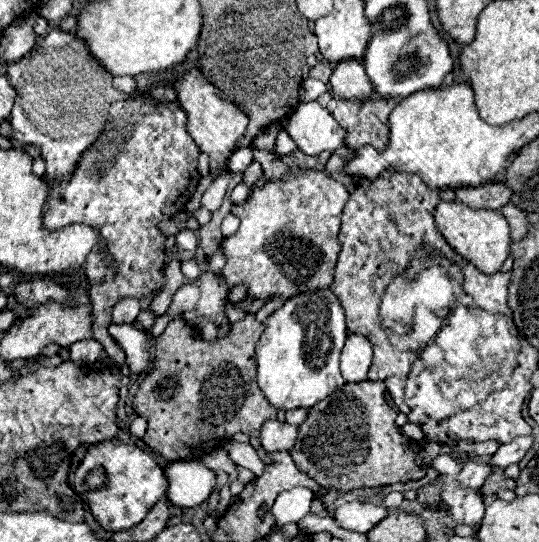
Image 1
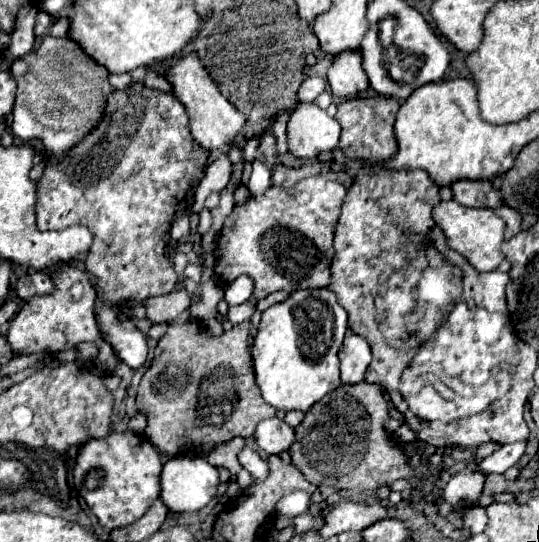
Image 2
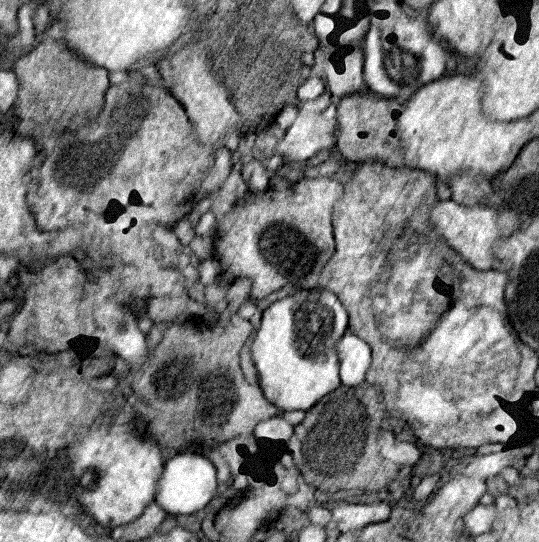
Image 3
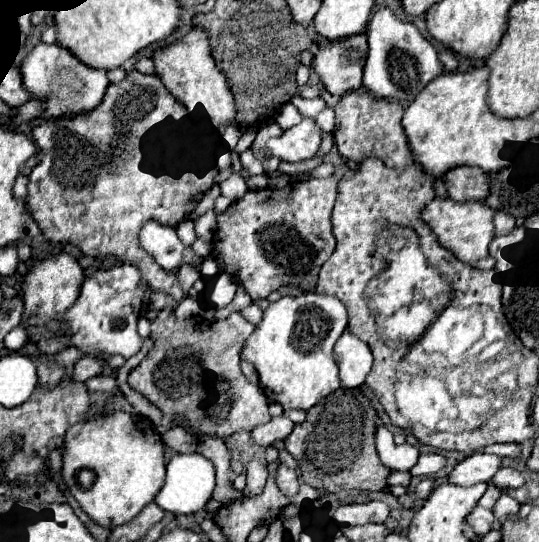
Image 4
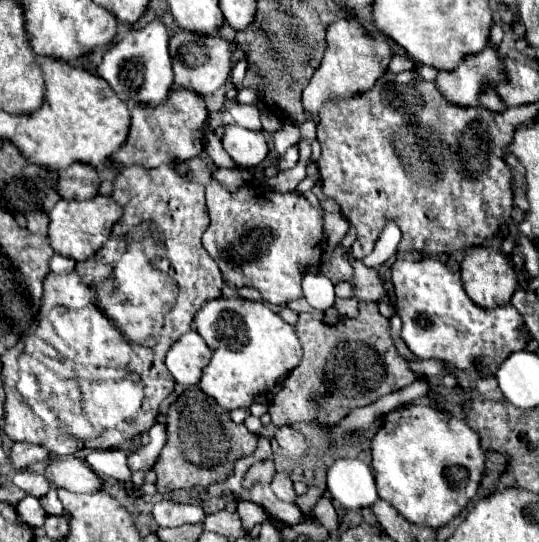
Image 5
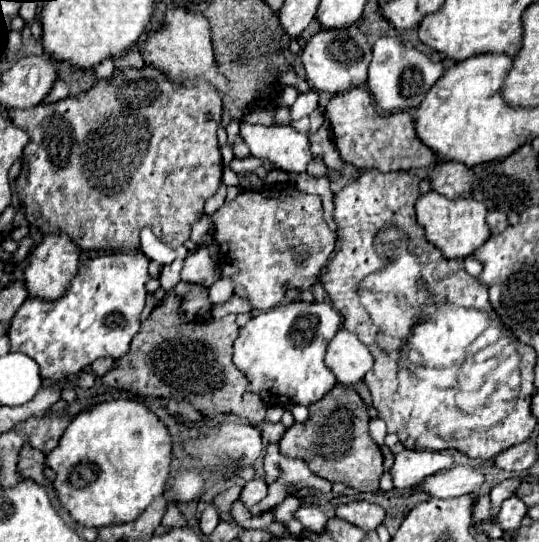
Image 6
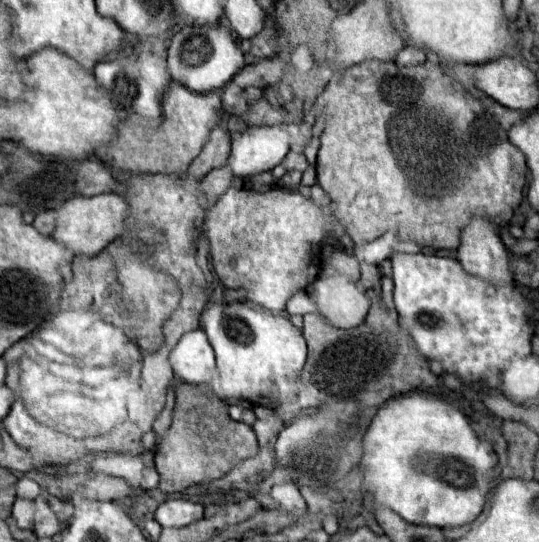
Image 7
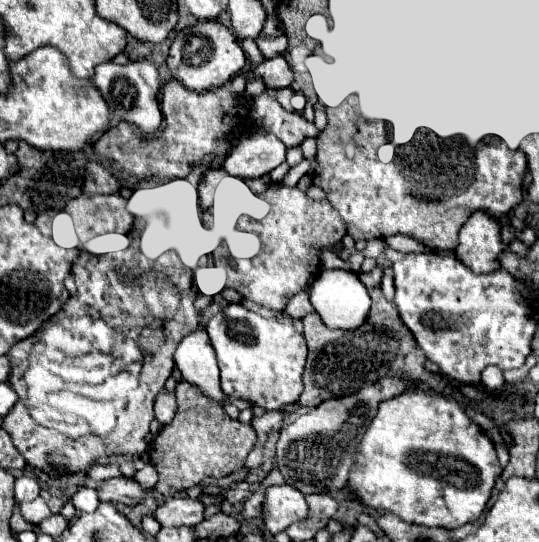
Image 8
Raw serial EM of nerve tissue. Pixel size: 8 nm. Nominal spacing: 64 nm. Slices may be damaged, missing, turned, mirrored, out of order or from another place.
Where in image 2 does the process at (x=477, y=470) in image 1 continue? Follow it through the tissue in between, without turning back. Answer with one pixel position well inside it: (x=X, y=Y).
(x=467, y=487)

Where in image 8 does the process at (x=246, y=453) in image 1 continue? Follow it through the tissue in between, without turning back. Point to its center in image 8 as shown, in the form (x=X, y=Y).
(x=283, y=505)

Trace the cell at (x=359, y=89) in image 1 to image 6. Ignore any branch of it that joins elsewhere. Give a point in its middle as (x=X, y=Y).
(x=335, y=61)

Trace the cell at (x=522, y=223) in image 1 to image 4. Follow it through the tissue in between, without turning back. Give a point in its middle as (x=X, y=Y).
(x=504, y=223)

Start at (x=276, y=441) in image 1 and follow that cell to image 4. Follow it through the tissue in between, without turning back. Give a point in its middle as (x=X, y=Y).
(x=279, y=429)

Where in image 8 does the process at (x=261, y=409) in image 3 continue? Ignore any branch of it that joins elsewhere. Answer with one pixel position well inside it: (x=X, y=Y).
(x=339, y=362)

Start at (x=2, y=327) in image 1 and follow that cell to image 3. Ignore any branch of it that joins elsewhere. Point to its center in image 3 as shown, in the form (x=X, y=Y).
(x=4, y=310)

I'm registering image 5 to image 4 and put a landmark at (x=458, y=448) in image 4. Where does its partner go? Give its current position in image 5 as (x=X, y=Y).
(x=80, y=448)

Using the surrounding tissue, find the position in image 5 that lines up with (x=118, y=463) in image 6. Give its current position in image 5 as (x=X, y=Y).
(x=420, y=463)

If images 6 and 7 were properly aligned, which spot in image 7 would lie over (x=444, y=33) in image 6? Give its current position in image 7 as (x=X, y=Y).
(x=94, y=33)

